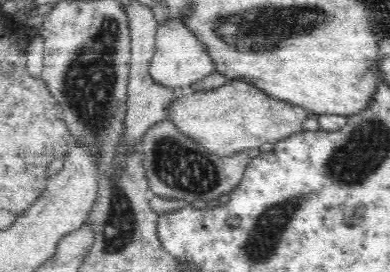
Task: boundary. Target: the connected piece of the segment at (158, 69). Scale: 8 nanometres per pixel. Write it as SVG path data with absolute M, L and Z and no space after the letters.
M178 18L165 19L157 29L155 37L155 52L148 67L151 80L154 84L164 88L190 88L216 71L211 57L207 55L203 43L187 28L183 20Z

